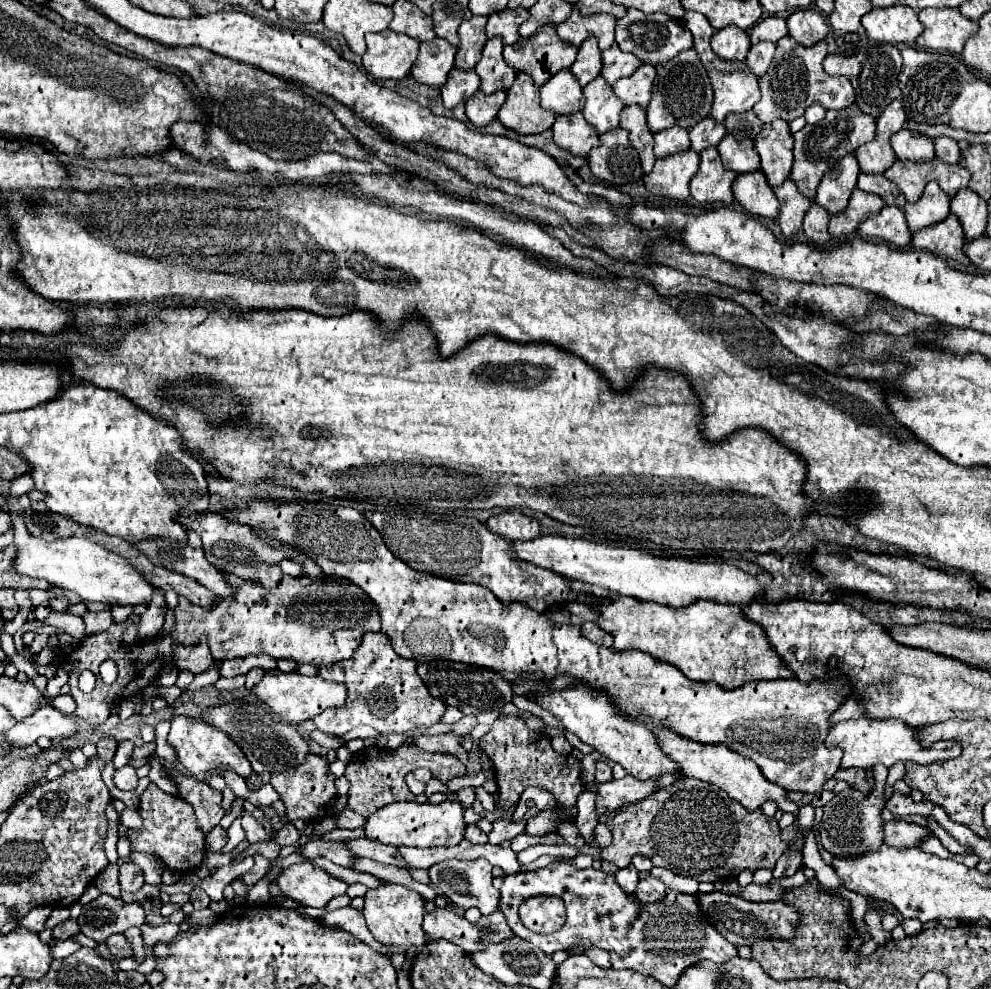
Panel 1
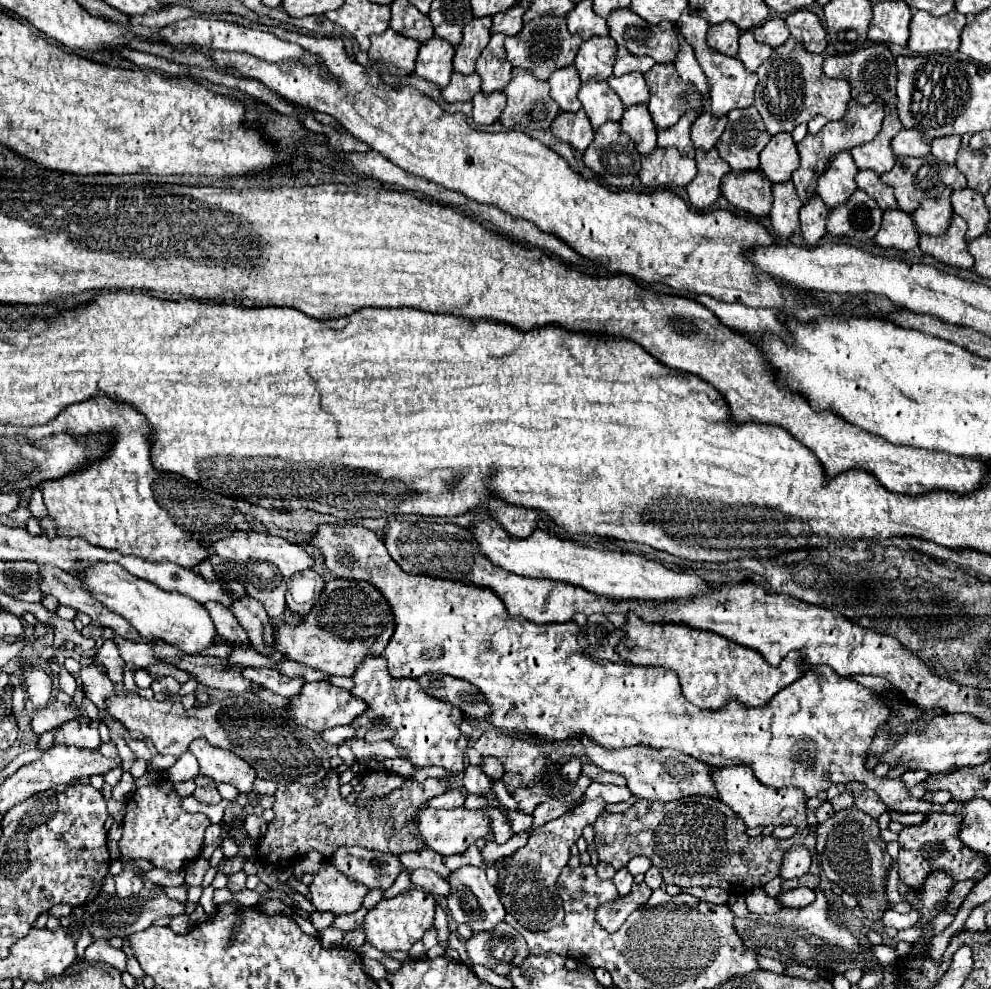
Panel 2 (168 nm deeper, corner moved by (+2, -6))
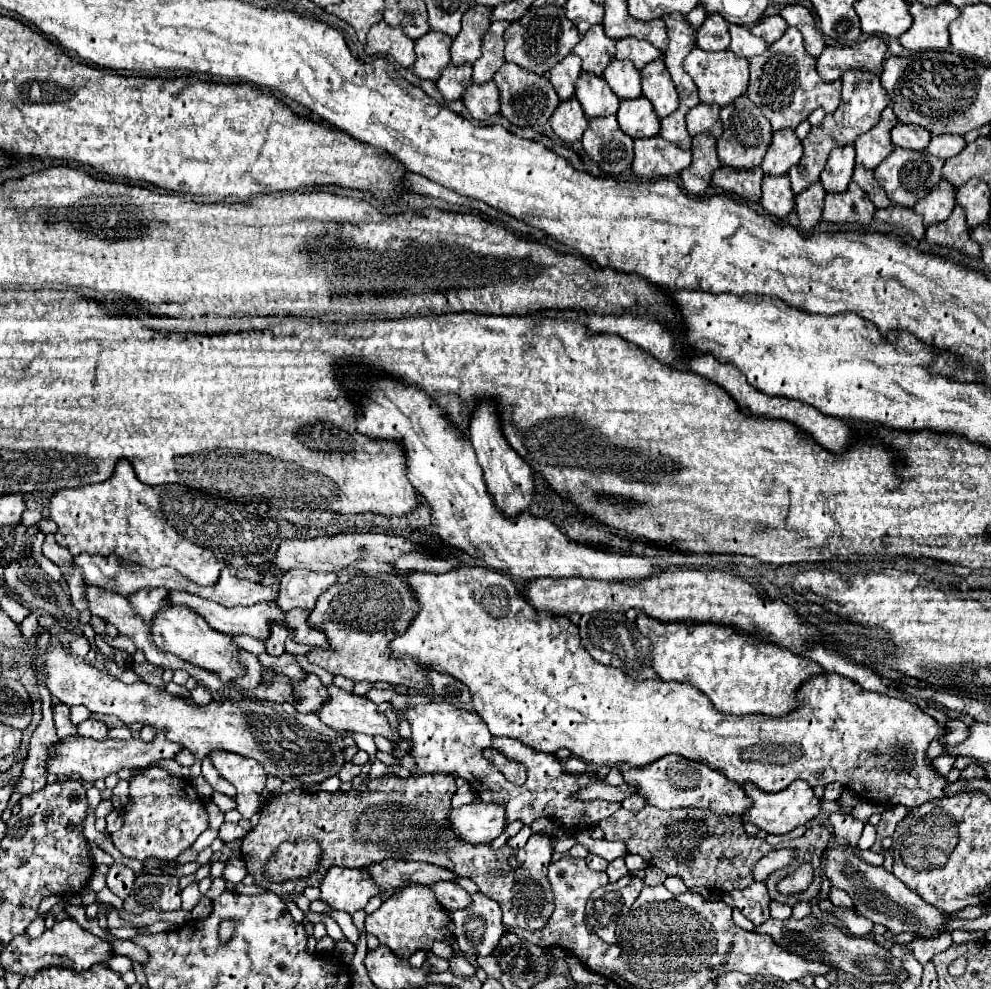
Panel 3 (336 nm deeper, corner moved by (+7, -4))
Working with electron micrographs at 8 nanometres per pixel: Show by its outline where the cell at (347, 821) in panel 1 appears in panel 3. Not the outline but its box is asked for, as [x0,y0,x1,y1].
[240,773,554,929]

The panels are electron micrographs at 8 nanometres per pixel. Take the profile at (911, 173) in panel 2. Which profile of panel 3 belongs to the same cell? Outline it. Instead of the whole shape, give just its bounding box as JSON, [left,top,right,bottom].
[874,147,944,207]

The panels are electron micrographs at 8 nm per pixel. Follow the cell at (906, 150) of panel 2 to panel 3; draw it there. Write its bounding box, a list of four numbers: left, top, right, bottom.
[892,123,930,151]

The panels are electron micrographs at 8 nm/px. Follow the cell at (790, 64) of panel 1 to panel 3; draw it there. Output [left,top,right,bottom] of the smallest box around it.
[746,27,840,129]

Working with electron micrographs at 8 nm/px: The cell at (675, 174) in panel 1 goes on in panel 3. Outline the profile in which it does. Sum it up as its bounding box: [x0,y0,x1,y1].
[632,135,690,179]

